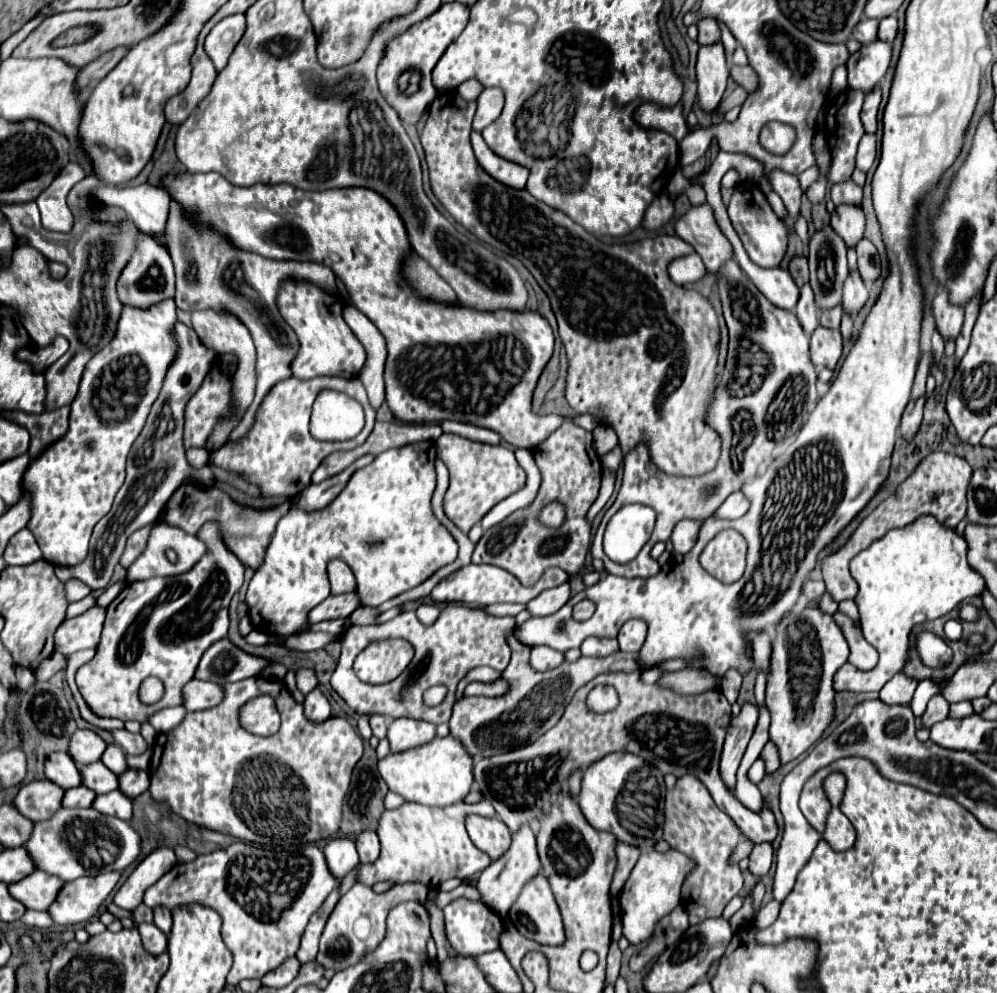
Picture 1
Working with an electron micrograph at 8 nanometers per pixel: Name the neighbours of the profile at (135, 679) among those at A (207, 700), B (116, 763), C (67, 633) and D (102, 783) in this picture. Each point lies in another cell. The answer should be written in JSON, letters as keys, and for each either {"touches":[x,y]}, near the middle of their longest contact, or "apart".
{"A":{"touches":[182,690]},"B":"apart","C":{"touches":[102,628]},"D":"apart"}

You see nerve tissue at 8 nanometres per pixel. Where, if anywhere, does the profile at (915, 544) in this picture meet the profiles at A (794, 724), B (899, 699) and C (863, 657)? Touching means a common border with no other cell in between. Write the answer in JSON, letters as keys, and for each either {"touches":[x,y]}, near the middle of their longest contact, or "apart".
{"A":{"touches":[834,676]},"B":{"touches":[888,681]},"C":{"touches":[872,647]}}

